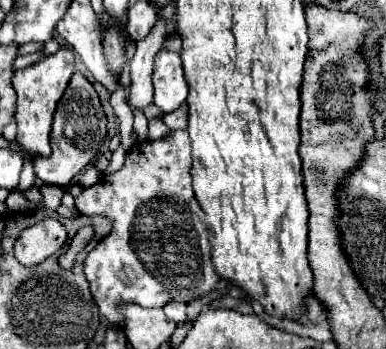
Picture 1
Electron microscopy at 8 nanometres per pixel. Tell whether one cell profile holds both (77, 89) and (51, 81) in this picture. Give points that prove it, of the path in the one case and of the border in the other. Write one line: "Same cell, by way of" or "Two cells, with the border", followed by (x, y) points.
Two cells, with the border (33, 159), (36, 156), (48, 157), (51, 154), (50, 134), (52, 133), (54, 114), (71, 77), (78, 68)

